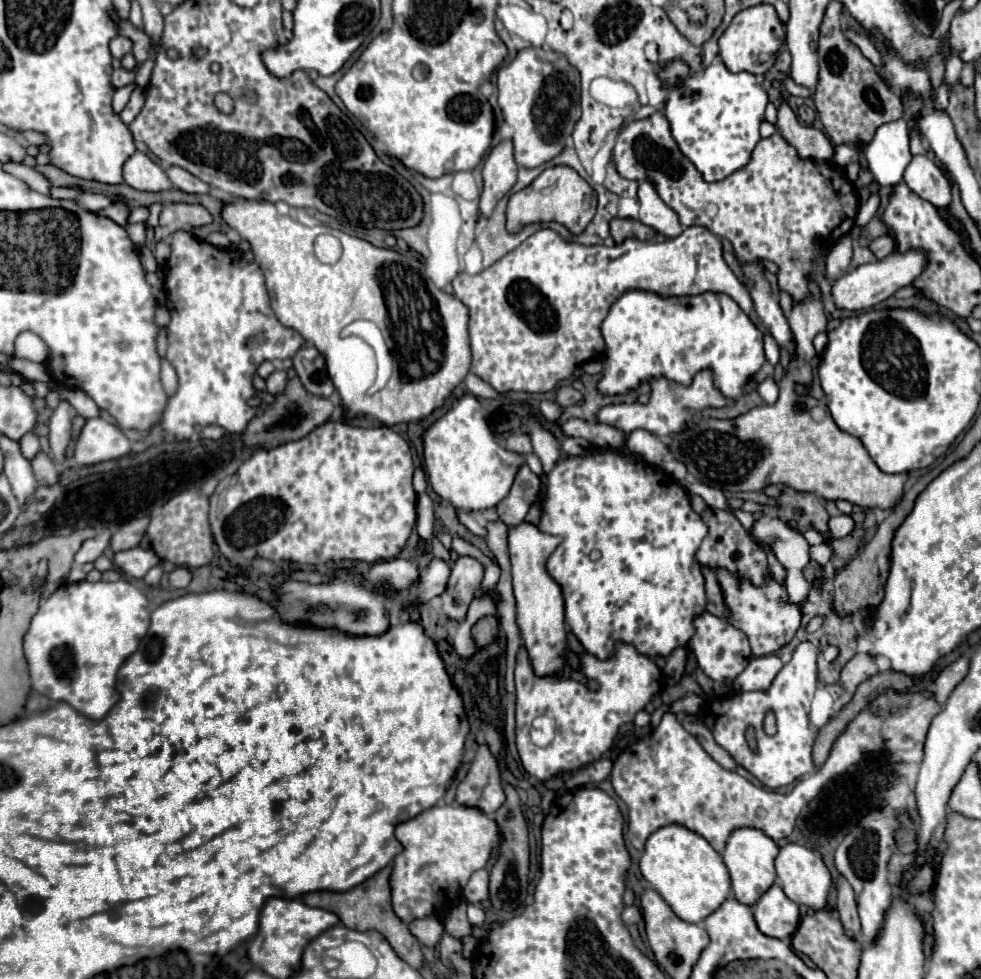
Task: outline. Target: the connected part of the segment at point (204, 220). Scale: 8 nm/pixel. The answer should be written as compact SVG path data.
M165 204L161 218L159 218L159 228L155 228L155 240L161 242L169 238L175 230L191 230L197 226L211 224L213 216L201 206L201 204Z

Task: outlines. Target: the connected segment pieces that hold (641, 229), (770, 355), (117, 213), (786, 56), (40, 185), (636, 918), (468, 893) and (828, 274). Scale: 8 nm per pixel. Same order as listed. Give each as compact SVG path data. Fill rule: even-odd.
M613 218L611 220L611 236L617 244L621 244L627 238L637 240L649 240L649 226L641 224L639 220L625 220L625 218Z
M765 336L765 356L773 366L779 362L779 348L771 336Z
M117 200L117 202L111 202L111 206L107 206L105 210L101 210L99 214L101 214L101 216L109 216L113 222L117 222L117 224L121 224L121 226L127 226L129 212L131 212L131 208L129 208L125 202Z
M783 48L783 50L779 52L779 56L777 56L775 70L777 70L777 72L789 72L789 68L791 68L791 54L789 54L787 48Z
M5 162L5 164L3 164L3 170L5 170L7 174L11 174L11 176L15 176L15 178L23 180L31 190L41 192L41 194L49 194L49 188L51 188L49 180L47 180L43 174L39 174L35 168L27 166L27 164Z
M629 906L629 908L625 908L623 910L623 924L625 926L631 926L631 924L639 924L643 918L641 918L641 912L639 912L639 908L637 906Z
M487 870L473 872L473 876L469 878L469 882L465 886L465 898L467 898L467 902L475 904L475 902L481 902L481 900L487 900L487 896L489 896L487 886L489 886L489 874L487 874Z
M845 234L837 242L833 242L825 254L825 278L835 282L841 278L851 262L851 236Z

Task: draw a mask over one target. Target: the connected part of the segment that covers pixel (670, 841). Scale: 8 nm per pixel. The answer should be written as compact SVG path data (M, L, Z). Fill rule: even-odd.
M669 824L655 830L645 844L639 866L643 878L663 896L673 912L695 924L713 914L731 894L731 880L723 858L701 834L681 824Z

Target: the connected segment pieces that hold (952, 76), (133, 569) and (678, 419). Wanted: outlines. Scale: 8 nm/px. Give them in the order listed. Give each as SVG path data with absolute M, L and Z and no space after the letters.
M953 52L953 56L949 56L947 66L945 66L945 82L947 82L949 86L953 86L953 84L959 80L961 68L963 68L961 56L959 56L959 52Z
M135 546L131 550L117 552L113 562L129 576L129 578L143 578L153 566L159 564L159 556L153 550L143 550Z
M699 372L689 388L685 388L681 384L673 384L665 377L651 378L649 384L653 388L649 404L603 406L597 412L597 422L609 424L609 426L613 426L613 428L617 428L617 430L621 430L625 434L633 432L637 428L643 428L643 430L649 430L649 432L653 432L657 436L673 436L673 432L679 432L681 428L685 428L685 424L691 424L703 408L709 408L709 406L719 408L719 406L733 404L731 400L725 400L719 394L719 390L715 390L713 376L709 376L709 372Z

